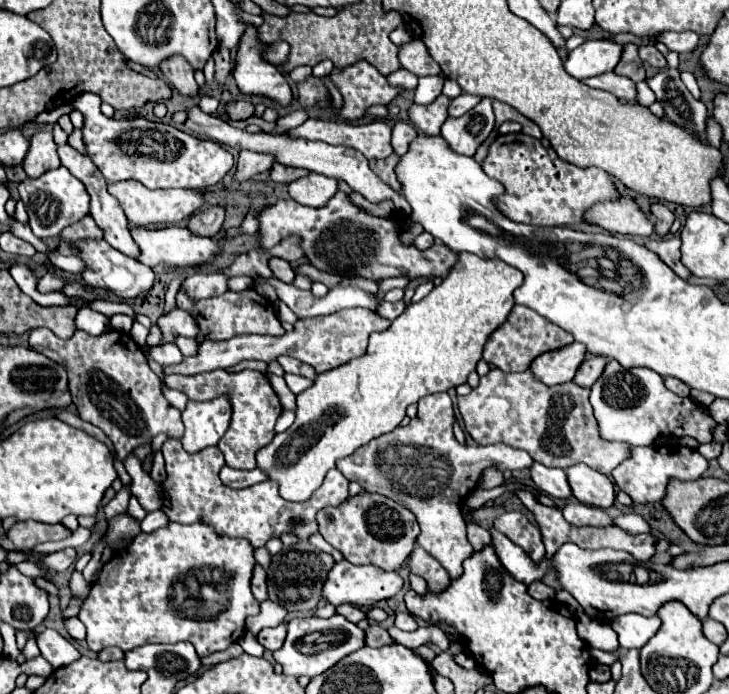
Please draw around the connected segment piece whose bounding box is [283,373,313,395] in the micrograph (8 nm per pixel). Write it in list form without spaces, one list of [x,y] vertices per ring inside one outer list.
[[[285,373],[283,377],[285,377],[285,381],[287,381],[289,389],[291,389],[295,395],[299,395],[301,391],[305,391],[307,387],[311,387],[311,385],[313,385],[313,381],[311,381],[311,379],[307,379],[307,377],[297,377],[297,375],[289,375],[289,373]]]

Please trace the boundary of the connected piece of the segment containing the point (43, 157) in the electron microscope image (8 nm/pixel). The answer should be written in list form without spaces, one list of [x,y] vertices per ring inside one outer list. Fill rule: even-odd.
[[[39,131],[31,137],[31,147],[29,153],[23,161],[23,169],[29,177],[39,177],[45,171],[51,171],[59,167],[59,155],[57,155],[57,145],[53,141],[51,131]]]

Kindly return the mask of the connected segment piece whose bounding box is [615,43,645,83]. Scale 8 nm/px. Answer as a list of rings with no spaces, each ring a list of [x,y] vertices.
[[[625,45],[625,49],[623,49],[623,57],[621,57],[621,61],[617,63],[617,67],[615,67],[615,73],[619,73],[619,75],[625,75],[625,77],[629,77],[631,81],[643,81],[645,79],[645,73],[643,73],[643,63],[641,63],[641,59],[639,59],[639,53],[637,53],[637,45]]]

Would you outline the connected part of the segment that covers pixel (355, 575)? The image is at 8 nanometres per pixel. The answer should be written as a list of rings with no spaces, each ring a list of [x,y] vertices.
[[[349,561],[335,563],[335,567],[329,571],[325,583],[323,583],[323,599],[331,605],[351,603],[357,607],[373,607],[383,599],[391,599],[399,593],[403,587],[403,579],[395,571],[383,571],[375,565],[351,565]]]

